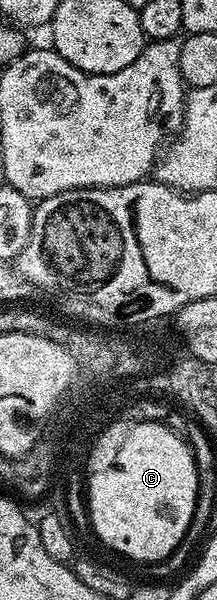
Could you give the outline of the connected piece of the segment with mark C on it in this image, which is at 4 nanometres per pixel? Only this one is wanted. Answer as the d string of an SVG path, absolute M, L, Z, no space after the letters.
M162 422L158 426L134 426L123 433L124 441L116 452L112 465L101 467L94 485L94 506L90 510L91 531L100 532L100 540L108 548L116 548L120 556L133 556L155 565L161 562L184 543L184 535L194 514L198 494L198 474L183 435L174 433Z

